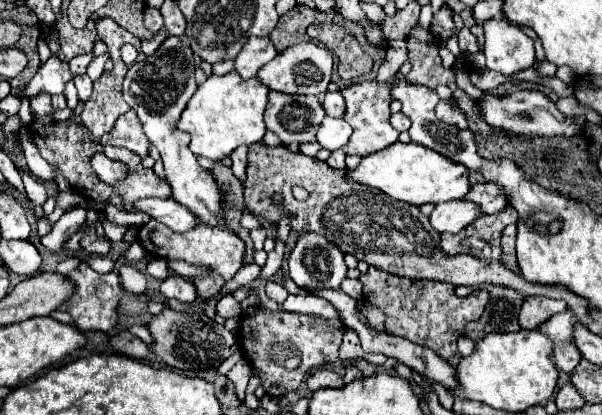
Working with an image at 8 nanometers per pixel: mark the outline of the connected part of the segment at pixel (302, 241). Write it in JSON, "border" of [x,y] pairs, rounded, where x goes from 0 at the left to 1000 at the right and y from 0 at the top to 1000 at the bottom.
{"border":[[[502,559],[495,569],[495,583],[478,617],[478,665],[502,694],[565,694],[565,680],[575,670],[575,636],[571,612],[561,602],[561,593],[548,588],[538,569],[528,569],[525,559]]]}

